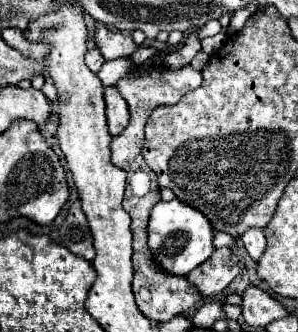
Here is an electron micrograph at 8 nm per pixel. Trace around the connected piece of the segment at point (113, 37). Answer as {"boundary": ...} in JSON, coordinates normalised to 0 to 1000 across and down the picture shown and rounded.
{"boundary":[[[352,72],[319,78],[319,127],[352,169],[352,181],[393,181],[393,175],[440,175],[473,139],[446,127],[440,108],[419,108],[406,96],[359,90]]]}

